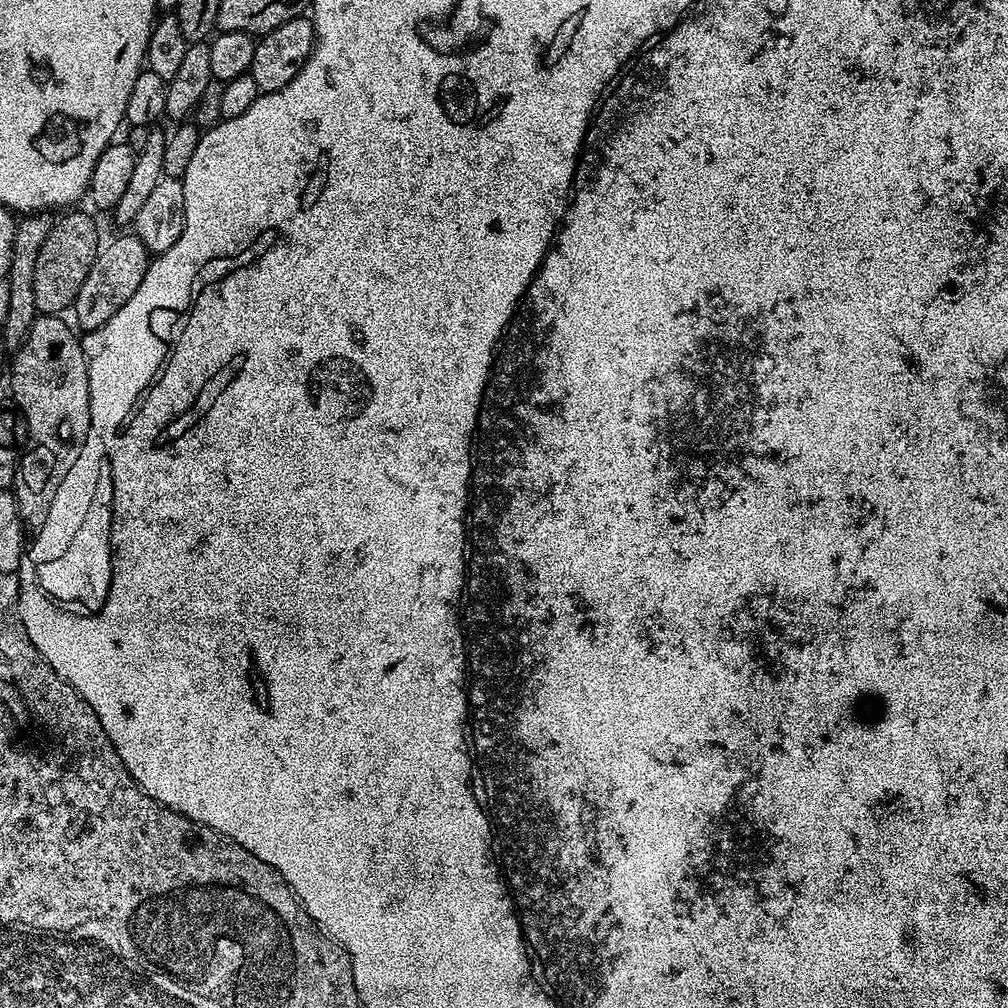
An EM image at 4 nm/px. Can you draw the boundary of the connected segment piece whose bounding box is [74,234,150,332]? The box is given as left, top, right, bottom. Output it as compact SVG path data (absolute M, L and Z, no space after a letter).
M135 234L128 236L116 236L112 241L105 243L94 258L94 266L90 266L90 274L86 274L86 282L82 282L82 290L78 290L74 313L75 323L81 324L84 332L92 332L98 326L102 326L142 286L142 278L146 278L146 270L150 263L148 247L141 242Z

